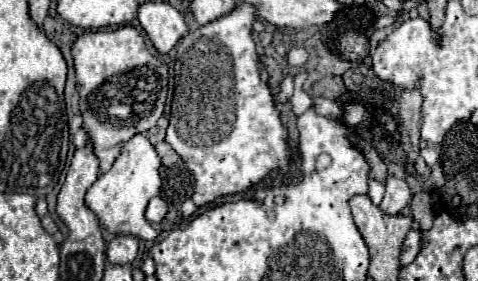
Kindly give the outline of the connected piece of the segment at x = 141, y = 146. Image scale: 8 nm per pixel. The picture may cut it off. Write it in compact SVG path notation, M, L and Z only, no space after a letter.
M143 134L133 136L113 162L113 168L97 178L97 182L87 190L85 204L99 218L99 224L109 234L131 234L143 240L157 240L157 232L143 216L145 204L159 194L161 176L159 176L161 160L151 146L149 138Z

